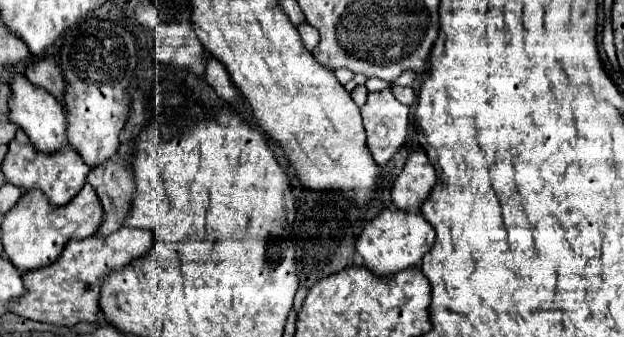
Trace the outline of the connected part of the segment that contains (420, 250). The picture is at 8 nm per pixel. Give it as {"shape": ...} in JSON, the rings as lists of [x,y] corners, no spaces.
{"shape":[[[385,209],[365,225],[357,239],[357,251],[375,275],[391,275],[405,267],[419,265],[423,255],[429,253],[429,247],[433,247],[433,239],[435,231],[419,211],[409,213],[399,209]]]}

